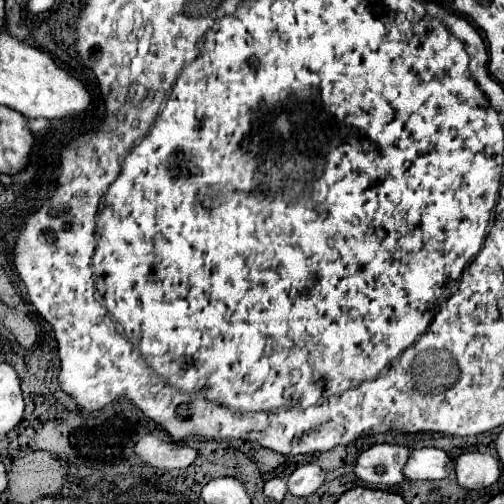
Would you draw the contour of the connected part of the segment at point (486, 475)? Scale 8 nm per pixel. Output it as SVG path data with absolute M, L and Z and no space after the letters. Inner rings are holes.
M464 453L456 459L456 479L466 489L482 489L496 483L502 475L498 457L482 453Z

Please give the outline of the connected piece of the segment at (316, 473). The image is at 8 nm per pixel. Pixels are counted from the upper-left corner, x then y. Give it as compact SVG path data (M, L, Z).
M308 463L308 465L302 465L298 467L290 479L288 479L288 491L296 497L308 497L312 493L318 491L318 487L324 483L324 471L314 465L314 463Z

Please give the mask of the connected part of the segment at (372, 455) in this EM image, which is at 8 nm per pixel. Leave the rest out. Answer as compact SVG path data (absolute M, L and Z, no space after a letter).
M372 445L368 451L364 451L356 461L356 477L372 483L372 485L396 485L402 483L404 467L408 463L408 449L402 445Z

